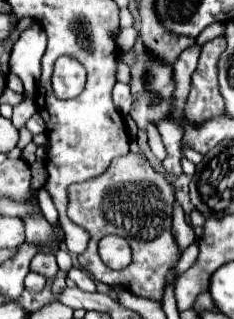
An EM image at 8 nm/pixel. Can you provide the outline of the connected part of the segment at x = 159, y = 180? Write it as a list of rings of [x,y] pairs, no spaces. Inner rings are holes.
[[[129,153],[125,157],[117,157],[103,175],[83,183],[73,183],[71,187],[67,187],[67,193],[69,219],[85,227],[91,235],[89,247],[79,255],[81,267],[101,283],[107,283],[111,287],[123,285],[133,295],[161,301],[167,271],[177,265],[181,255],[179,245],[171,235],[171,205],[175,201],[175,195],[173,185],[167,181],[167,177],[157,173],[143,155]],[[105,235],[119,235],[127,239],[133,251],[131,265],[115,271],[101,261],[97,243]]]

